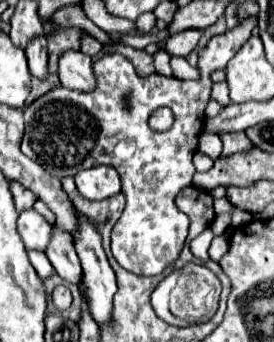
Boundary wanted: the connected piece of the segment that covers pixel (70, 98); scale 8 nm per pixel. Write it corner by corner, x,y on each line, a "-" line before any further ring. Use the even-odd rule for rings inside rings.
257,16
247,18
243,24
237,24
233,30
227,30
225,34
213,36
209,44
199,52
199,80
179,80
175,76
163,76
163,74
151,74
141,78
133,64
121,56
121,54
105,54
93,62
93,74
97,80
97,86
89,92
83,90
69,90
65,86
57,86
37,98
33,104
23,108
25,118
25,136
21,150
35,162
43,164
51,176
63,178
63,176
75,176
81,170
87,170
95,164
107,164
113,166
119,172
123,194
127,196
127,206
123,210
123,216
113,228
111,234
111,252
117,258
117,262
127,268
129,272
143,274
143,276
155,276
161,274
167,266
175,264
179,258
187,234
189,234
189,216
183,214
175,198
181,192
181,188
189,186
195,174
195,166
191,162
193,154
197,152
197,142
203,128
203,112
209,102
211,94
211,72
223,70
227,62
237,54
237,50
249,40
251,30
257,26
-
169,106
175,114
175,124
169,132
151,132
147,126
147,116
159,108

